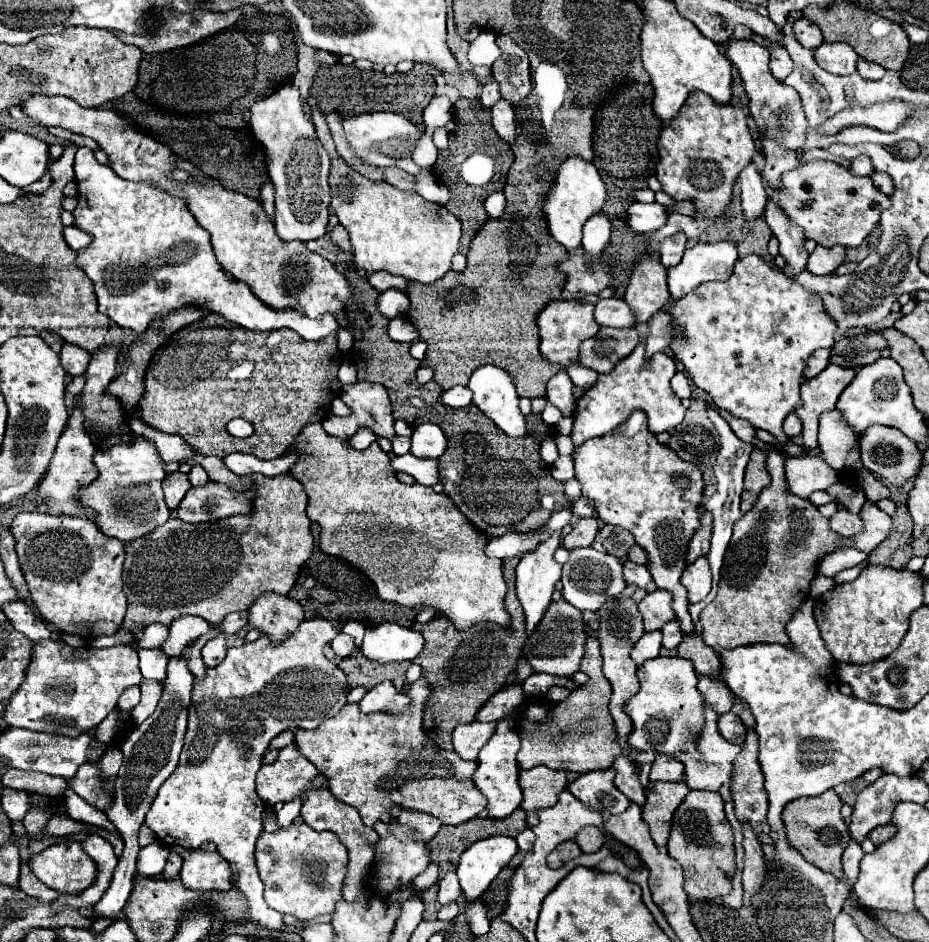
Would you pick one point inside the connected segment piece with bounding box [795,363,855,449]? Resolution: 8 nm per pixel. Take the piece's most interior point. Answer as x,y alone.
820,394

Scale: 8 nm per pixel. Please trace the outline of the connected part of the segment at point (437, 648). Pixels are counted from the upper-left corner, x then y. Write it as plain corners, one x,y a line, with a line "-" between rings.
519,559
503,561
503,573
507,581
505,607
511,615
511,629
503,629
495,623
481,623
467,631
457,631
445,617
435,617
429,623
413,623
413,631
421,633
425,639
423,651
413,659
413,663
423,667
421,679
427,681
431,695
423,709
423,729
425,733
443,749
451,751
451,733
459,723
471,723
477,711
487,703
487,699
507,685
507,677
515,671
521,659
521,647
527,639
525,615
521,603
515,595
515,567

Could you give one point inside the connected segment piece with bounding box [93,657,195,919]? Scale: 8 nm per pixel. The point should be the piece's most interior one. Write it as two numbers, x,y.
151,751

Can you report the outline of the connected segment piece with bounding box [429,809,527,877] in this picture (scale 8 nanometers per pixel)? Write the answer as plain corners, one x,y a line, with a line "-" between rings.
517,809
509,817
503,817
503,819
475,817
475,819
469,819
467,823
461,823
461,825
441,825
439,833
429,841
429,849
431,849
431,855
429,857
431,857
431,863
437,863
439,865
439,877
443,877
447,871
453,871
457,867
459,855
469,845
473,845
475,841
485,839
489,835
509,835
509,837
517,837
525,829
527,829
527,821
525,821
525,811
523,809

